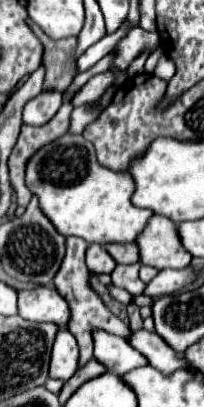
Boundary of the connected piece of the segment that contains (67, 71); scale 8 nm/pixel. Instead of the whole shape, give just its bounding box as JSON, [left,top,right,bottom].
[28,19,76,91]

